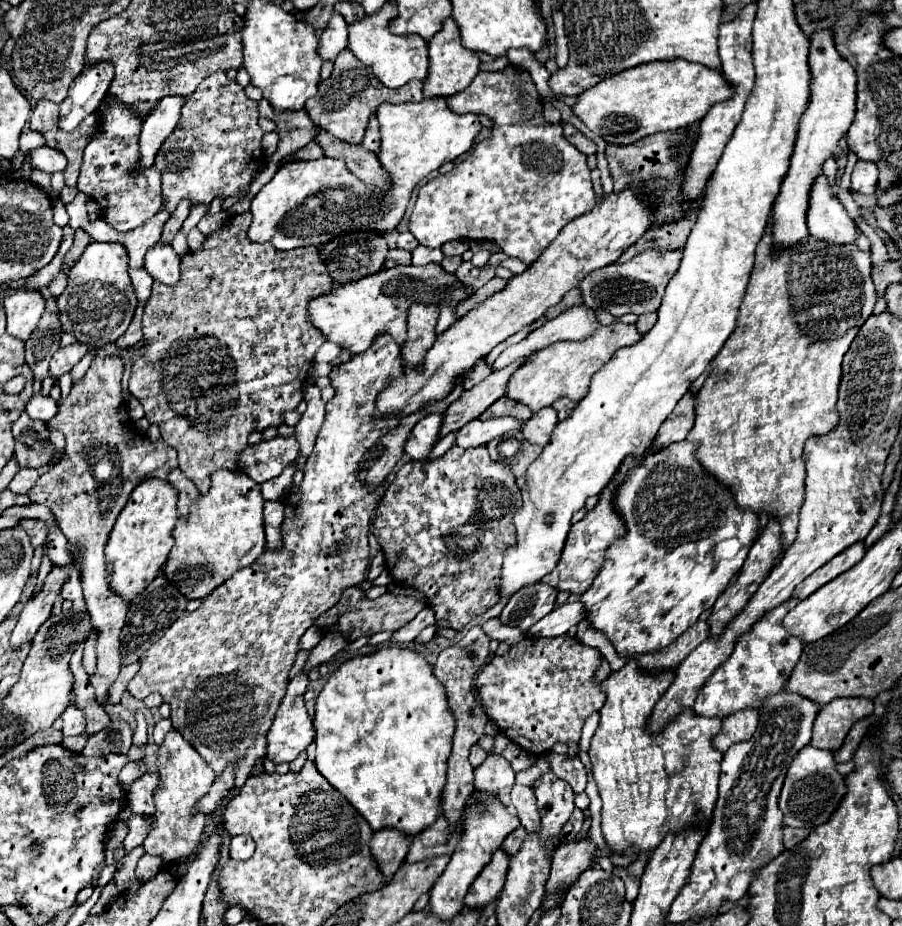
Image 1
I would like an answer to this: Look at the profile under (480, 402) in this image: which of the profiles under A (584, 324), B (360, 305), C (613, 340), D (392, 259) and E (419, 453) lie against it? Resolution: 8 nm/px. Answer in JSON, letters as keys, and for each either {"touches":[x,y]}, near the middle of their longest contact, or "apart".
{"A":{"touches":[503,368]},"B":"apart","C":{"touches":[508,380]},"D":"apart","E":{"touches":[440,427]}}

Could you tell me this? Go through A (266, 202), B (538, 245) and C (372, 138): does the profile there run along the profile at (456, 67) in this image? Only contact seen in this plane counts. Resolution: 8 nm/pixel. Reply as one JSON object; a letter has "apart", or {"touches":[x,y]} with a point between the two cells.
{"A":{"touches":[435,97]},"B":{"touches":[465,87]},"C":"apart"}

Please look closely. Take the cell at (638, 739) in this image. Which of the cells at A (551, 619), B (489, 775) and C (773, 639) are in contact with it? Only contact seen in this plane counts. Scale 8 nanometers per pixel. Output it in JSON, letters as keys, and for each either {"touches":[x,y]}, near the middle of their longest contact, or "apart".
{"A":"apart","B":"apart","C":{"touches":[704,716]}}

